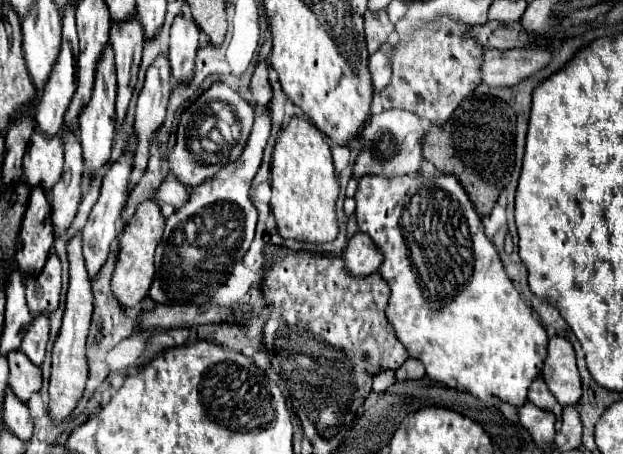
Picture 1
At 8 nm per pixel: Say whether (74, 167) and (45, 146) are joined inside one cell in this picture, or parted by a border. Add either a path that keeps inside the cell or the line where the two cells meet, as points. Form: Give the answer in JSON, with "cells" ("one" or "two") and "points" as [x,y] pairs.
{"cells":"two","points":[[49,192],[52,190],[52,187],[60,180],[64,168],[65,149],[62,140],[62,135]]}

